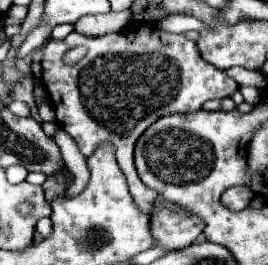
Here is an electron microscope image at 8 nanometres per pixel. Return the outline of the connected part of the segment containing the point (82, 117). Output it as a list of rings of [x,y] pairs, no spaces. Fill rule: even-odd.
[[[131,23],[131,29],[125,27],[121,31],[105,35],[105,37],[85,37],[85,35],[73,31],[61,41],[51,39],[45,45],[43,55],[45,57],[41,63],[43,65],[41,83],[45,85],[51,105],[57,111],[57,123],[77,141],[79,151],[85,157],[89,157],[99,145],[113,143],[115,159],[129,183],[129,193],[133,195],[137,207],[145,213],[149,213],[151,203],[155,201],[157,193],[141,183],[141,179],[135,171],[135,165],[133,165],[133,149],[135,149],[135,143],[141,137],[141,133],[163,115],[199,111],[205,101],[231,97],[237,91],[235,79],[231,79],[223,69],[217,69],[217,67],[209,65],[207,61],[203,61],[197,45],[193,41],[189,41],[185,35],[167,33],[157,23]],[[77,45],[87,45],[89,53],[81,63],[69,67],[63,63],[63,53]]]

